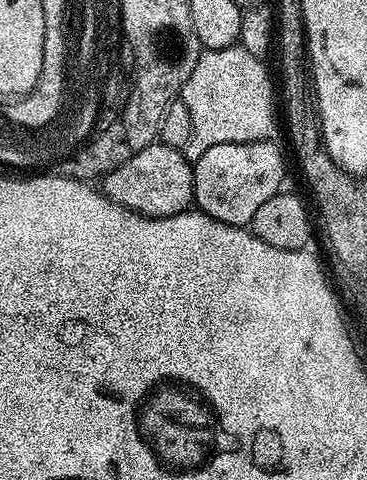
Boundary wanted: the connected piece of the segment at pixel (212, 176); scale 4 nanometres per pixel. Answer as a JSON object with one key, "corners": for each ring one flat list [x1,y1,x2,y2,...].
{"corners":[[262,140,218,145,206,150,204,156,193,163,197,211,225,224,250,225,252,218,256,218,256,210,284,188,282,179,286,176,286,160,276,144]]}

